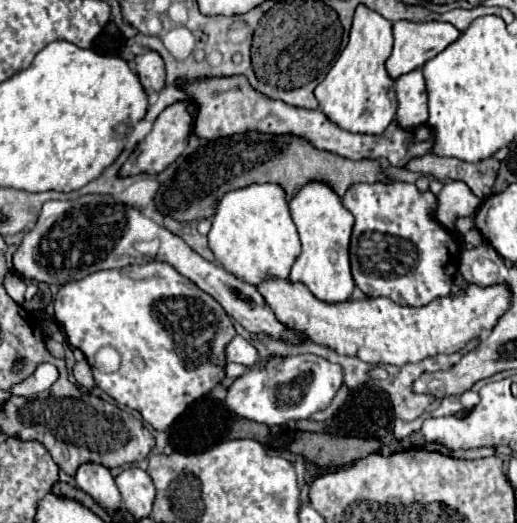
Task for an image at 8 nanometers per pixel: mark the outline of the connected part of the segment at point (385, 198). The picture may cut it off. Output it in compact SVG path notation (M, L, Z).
M402 181L394 183L356 183L342 197L344 207L354 215L354 231L350 243L350 263L352 277L356 285L368 297L388 297L398 305L420 307L428 305L438 297L446 297L450 293L450 285L454 273L458 271L460 259L460 243L452 235L452 231L444 229L440 221L436 221L436 201L438 197L432 191L418 191L416 185L408 185Z

